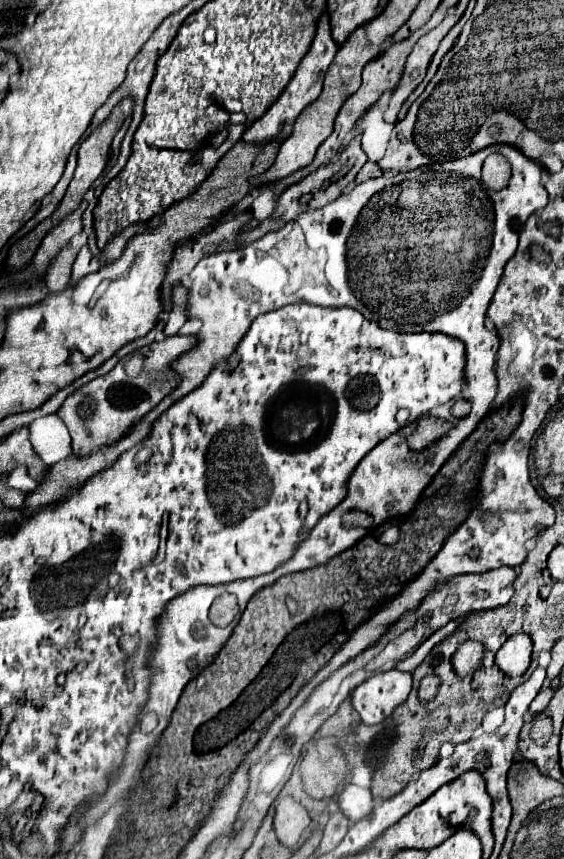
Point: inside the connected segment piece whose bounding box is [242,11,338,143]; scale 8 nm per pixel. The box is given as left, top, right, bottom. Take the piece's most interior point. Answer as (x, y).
(305, 86)

